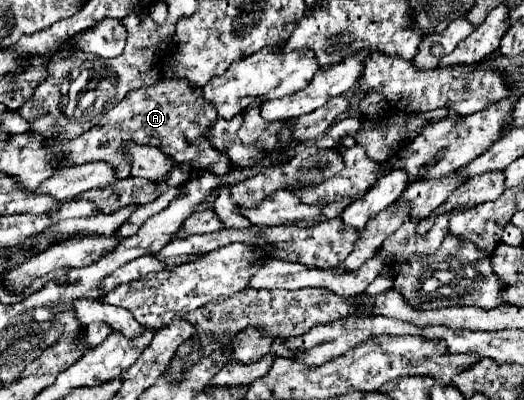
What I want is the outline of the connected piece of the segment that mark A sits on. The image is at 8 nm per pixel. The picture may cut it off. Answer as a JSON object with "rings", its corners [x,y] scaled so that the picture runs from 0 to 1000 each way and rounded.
{"rings":[[[309,195],[294,215],[275,215],[267,225],[248,230],[225,265],[218,265],[179,320],[160,330],[156,340],[126,355],[118,365],[126,410],[164,410],[176,400],[202,400],[218,415],[225,445],[248,440],[248,410],[233,390],[233,355],[256,350],[263,360],[302,365],[313,385],[328,390],[336,405],[363,410],[378,425],[401,425],[408,435],[431,435],[439,410],[424,395],[405,365],[401,345],[393,345],[393,325],[408,315],[416,285],[401,255],[385,245],[385,225],[363,225],[363,205],[355,195]]]}

